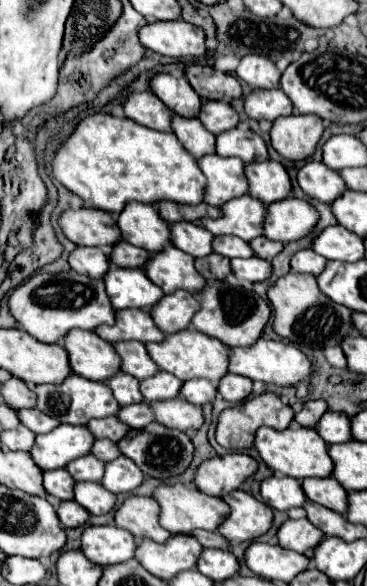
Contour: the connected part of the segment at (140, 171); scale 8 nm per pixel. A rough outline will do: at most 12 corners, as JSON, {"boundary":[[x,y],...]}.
{"boundary":[[102,112],[58,148],[88,206],[194,206],[206,180],[176,134]]}

